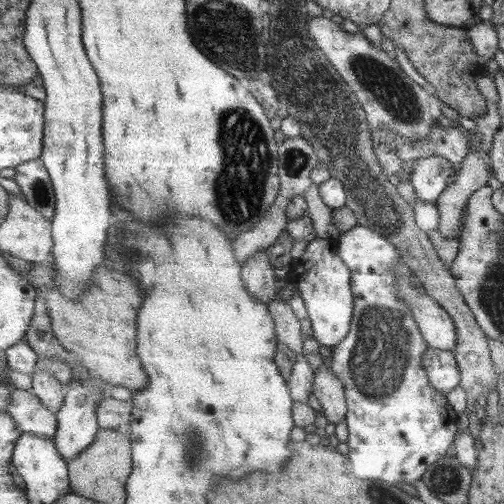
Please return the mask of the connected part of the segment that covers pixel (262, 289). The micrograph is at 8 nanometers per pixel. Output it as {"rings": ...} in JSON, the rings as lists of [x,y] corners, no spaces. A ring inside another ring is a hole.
{"rings":[[[259,251],[242,263],[242,277],[251,294],[261,302],[268,303],[278,297],[275,290],[275,270],[269,262],[269,254]]]}

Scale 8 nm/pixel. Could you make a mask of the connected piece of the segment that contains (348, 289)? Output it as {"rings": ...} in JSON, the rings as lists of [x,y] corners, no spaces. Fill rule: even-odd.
{"rings":[[[333,240],[309,242],[296,270],[292,278],[298,284],[299,296],[305,302],[313,337],[317,343],[333,350],[352,329],[356,307],[352,270],[343,262],[338,243]]]}

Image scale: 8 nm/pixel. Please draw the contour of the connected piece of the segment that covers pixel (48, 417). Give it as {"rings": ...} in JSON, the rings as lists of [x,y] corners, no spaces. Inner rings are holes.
{"rings":[[[15,389],[6,411],[24,433],[38,434],[53,439],[58,431],[57,413],[51,412],[32,390]]]}

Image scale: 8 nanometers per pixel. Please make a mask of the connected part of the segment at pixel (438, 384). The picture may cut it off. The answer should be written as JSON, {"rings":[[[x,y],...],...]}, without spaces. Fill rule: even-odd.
{"rings":[[[429,345],[423,355],[423,366],[429,376],[430,385],[440,394],[448,396],[462,382],[462,372],[453,351]]]}

